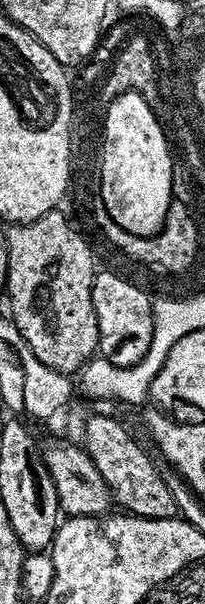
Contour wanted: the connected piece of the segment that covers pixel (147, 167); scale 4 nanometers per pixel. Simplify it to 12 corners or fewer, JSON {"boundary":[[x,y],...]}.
{"boundary":[[127,95],[101,123],[101,197],[148,237],[167,204],[163,139]]}

